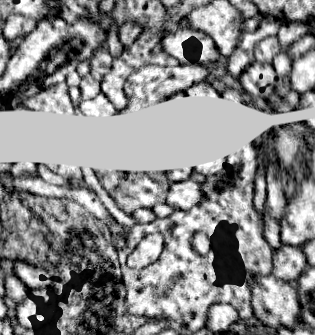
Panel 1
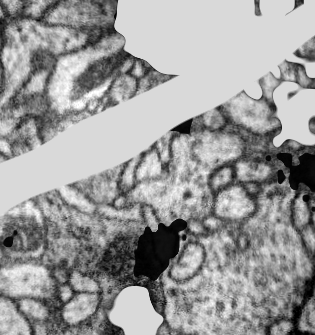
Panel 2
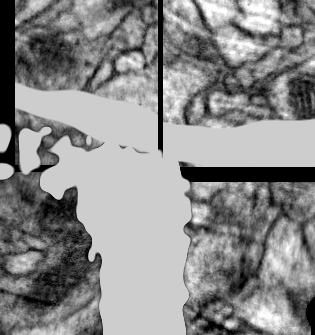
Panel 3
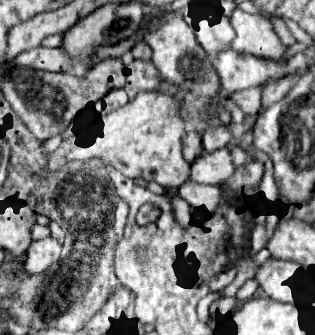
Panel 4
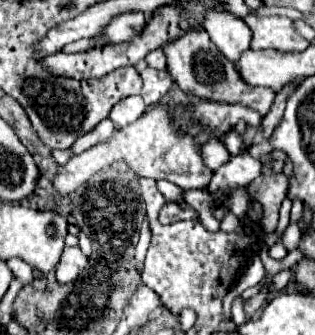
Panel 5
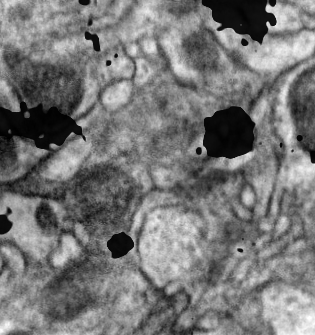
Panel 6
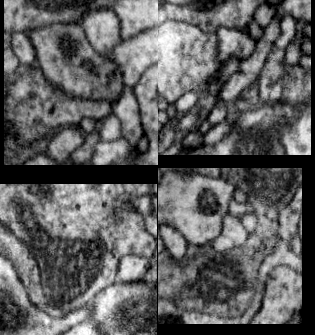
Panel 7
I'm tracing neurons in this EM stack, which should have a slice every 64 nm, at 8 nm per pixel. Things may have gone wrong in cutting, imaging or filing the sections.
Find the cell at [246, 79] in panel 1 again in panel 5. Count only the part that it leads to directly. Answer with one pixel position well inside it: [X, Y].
[200, 70]

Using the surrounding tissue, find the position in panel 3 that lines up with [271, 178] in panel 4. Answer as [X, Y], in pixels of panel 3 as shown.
[267, 190]

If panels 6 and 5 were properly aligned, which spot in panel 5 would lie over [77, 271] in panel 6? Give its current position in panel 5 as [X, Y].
[85, 287]

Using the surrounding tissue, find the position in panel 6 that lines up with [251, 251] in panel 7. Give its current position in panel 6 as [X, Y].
[91, 270]

